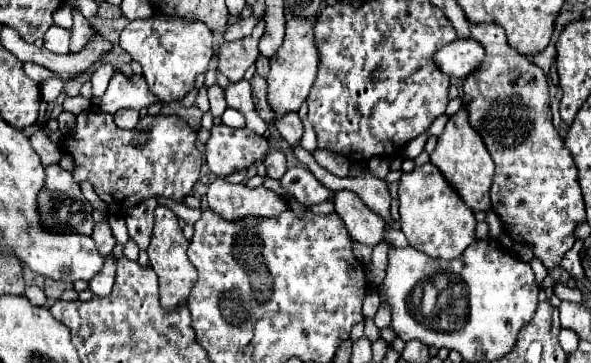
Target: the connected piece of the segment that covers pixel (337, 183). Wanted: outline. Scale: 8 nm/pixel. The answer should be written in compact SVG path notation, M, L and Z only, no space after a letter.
M301 147L292 150L294 156L316 176L324 186L332 191L352 190L356 192L370 210L374 210L378 216L382 216L386 222L392 222L390 218L390 192L386 180L374 178L372 174L362 174L357 177L339 178L324 168L320 167L313 159L310 152Z

